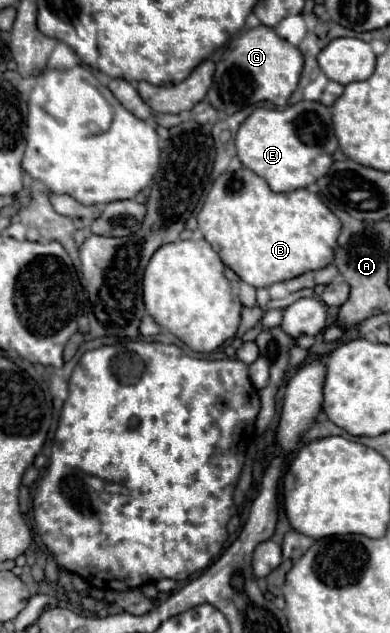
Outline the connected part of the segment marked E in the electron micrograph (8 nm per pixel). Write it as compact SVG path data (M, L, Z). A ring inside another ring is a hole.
M299 101L285 109L255 109L239 127L235 137L239 161L263 177L277 193L295 191L315 183L333 163L337 139L331 123L331 109L317 101Z

